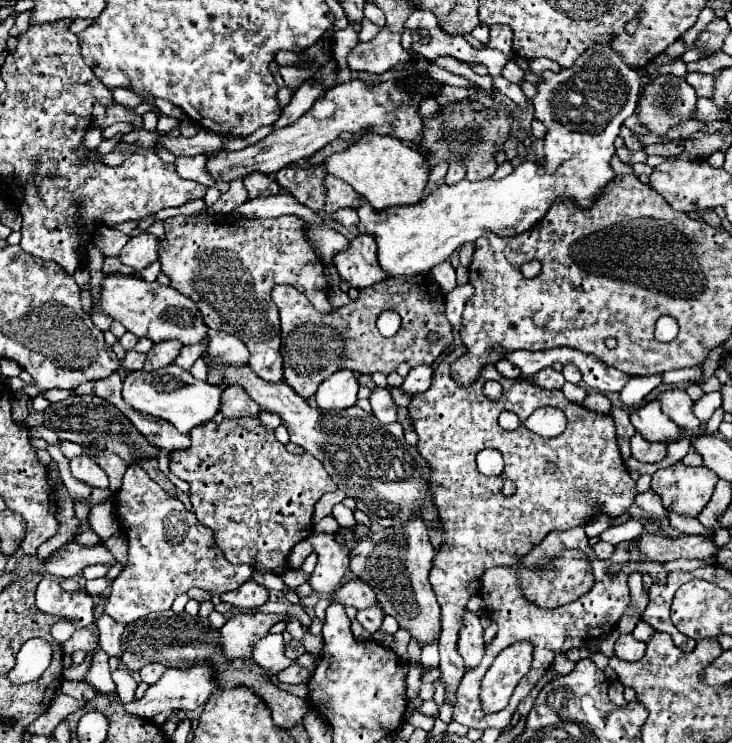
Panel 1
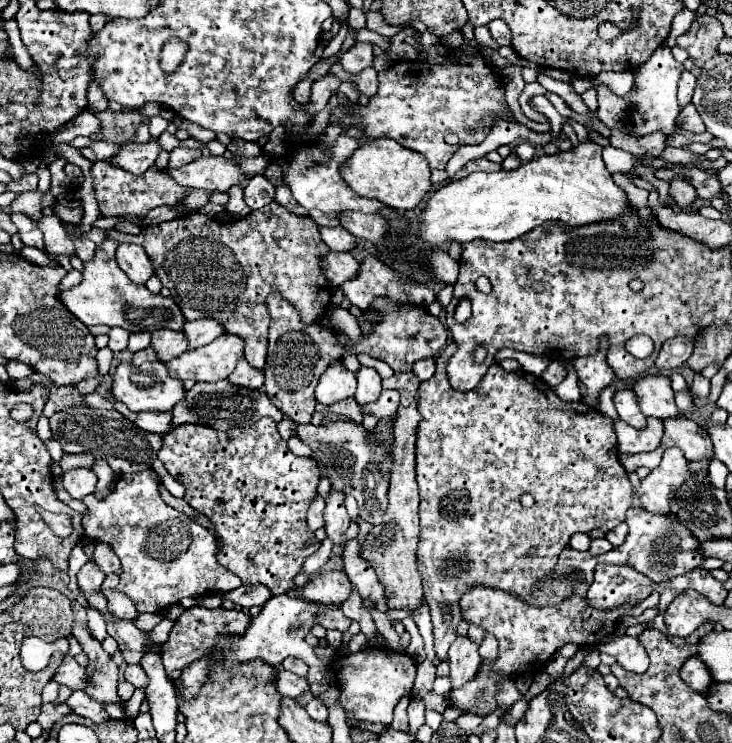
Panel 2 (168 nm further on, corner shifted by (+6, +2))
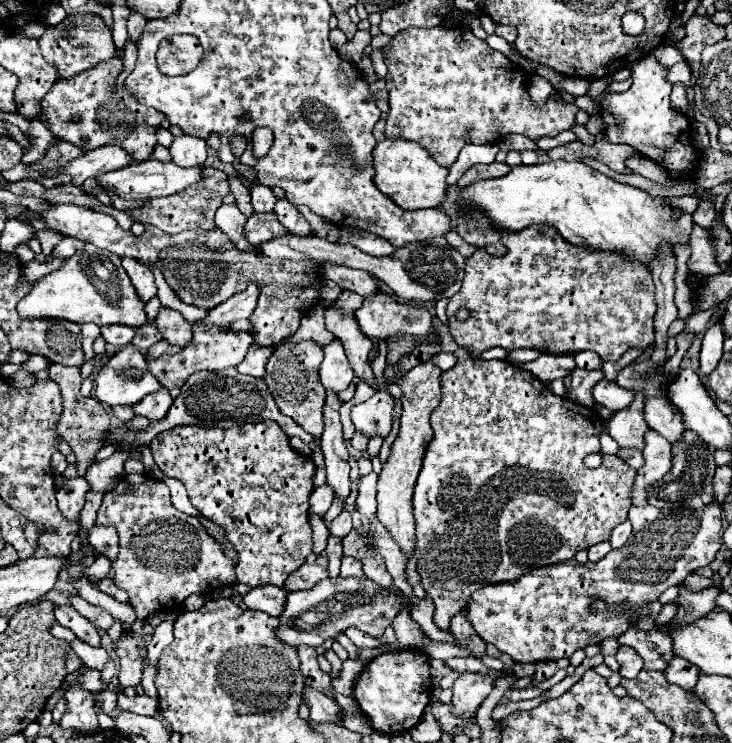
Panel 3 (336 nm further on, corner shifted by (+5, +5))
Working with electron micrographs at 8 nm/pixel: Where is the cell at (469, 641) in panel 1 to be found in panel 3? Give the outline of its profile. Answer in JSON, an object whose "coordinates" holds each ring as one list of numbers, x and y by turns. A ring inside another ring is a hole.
{"coordinates":[[464,672,452,686,454,690,452,714,464,720,476,718,478,708,482,706,486,696,492,692,492,688,494,688,494,680,480,674]]}

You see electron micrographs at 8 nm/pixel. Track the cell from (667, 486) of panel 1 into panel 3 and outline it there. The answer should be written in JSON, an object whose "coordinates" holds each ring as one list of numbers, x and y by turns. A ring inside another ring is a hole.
{"coordinates":[[648,430,644,434,644,466,638,470,636,474,636,482,634,482,634,492,632,492,632,504,636,506,644,506,648,504,648,494,646,488,652,486,652,482,658,482,664,474,668,474,670,466,672,466,672,458,670,458,670,442,656,434,654,430]]}

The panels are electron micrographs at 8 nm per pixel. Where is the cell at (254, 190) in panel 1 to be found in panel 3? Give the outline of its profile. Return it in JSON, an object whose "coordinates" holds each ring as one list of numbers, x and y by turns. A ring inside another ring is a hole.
{"coordinates":[[252,186,250,194,252,194,254,212,270,212,276,204,276,196,268,186]]}

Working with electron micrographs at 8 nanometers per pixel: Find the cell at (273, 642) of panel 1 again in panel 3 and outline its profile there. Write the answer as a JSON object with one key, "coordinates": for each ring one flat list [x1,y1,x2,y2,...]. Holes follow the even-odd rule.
{"coordinates":[[306,686,304,688,304,702,308,702,308,706,310,706,310,720,312,722,340,724,340,718,338,718,340,708,332,698,328,698,328,696,312,690,310,686]]}

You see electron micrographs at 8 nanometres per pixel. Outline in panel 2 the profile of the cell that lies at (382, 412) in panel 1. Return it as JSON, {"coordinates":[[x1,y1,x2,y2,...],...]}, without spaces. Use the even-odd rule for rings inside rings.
{"coordinates":[[361,367,357,373,357,393,355,399,359,405,367,405,377,401,381,395,381,377,375,369]]}

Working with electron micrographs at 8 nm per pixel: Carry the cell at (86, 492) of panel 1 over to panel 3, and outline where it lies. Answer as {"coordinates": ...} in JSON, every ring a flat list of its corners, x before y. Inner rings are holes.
{"coordinates":[[148,474,124,476,116,484,116,488,104,496,96,524,112,524,118,528,120,552,118,558,112,562,114,584,128,592,128,602,134,606,138,620,146,620,148,614,154,614,158,610,178,608,194,592,206,594,224,586,232,586,236,582,234,562,224,556,222,546,212,536,208,536,206,528,198,518,178,512,170,502,168,486,164,482,150,478]]}

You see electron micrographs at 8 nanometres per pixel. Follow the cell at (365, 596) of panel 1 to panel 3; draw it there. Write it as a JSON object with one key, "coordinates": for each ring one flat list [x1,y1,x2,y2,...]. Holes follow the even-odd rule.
{"coordinates":[[302,564,298,570,294,570,286,582,284,588,288,592,296,592,296,590,308,590,312,588,316,582,328,578,328,570,318,566,318,564]]}

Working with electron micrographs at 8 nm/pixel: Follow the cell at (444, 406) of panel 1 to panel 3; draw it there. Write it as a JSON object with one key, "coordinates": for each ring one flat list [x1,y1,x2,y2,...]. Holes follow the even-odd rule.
{"coordinates":[[458,348,456,352,456,366,448,372,442,372,442,402,438,408,432,412,432,428,434,428,434,440,428,444,424,464,414,488,414,518,416,518,416,548,414,556,418,560,418,574,420,582,426,590,426,594,432,598,436,610,434,610,434,624,442,630,448,630,450,618,458,614,460,610,466,608,468,598,472,596,474,590,478,590,482,584,496,584,496,582,506,582,514,580,532,568,538,566,548,566,554,562,564,562,576,556,580,550,588,550,590,546,610,540,610,532,626,520,628,508,632,506,630,494,634,488,634,476,636,470,624,464,618,456,608,456,602,454,602,464,598,468,586,468,584,458,588,454,600,452,600,442,598,434,602,430,600,416,596,410,580,406,568,398,556,396,548,390,544,382,540,382,534,374,510,364,508,360,476,360,472,358,464,348]]}

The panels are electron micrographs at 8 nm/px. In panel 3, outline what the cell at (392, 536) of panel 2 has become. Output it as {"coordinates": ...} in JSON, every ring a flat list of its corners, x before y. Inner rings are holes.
{"coordinates":[[418,364,412,368,404,380,400,382,400,388,404,392,402,398,402,416,400,416,400,432,392,444,392,454,388,462,382,468,380,480,378,480,378,518,380,522,390,530,392,538,400,544,402,552,410,556,416,542,416,522,412,514,412,494,414,484,422,466,422,458,426,452,428,442,434,438,432,426,430,426,430,414,442,400,442,388,440,388,440,374,442,370,432,364]]}

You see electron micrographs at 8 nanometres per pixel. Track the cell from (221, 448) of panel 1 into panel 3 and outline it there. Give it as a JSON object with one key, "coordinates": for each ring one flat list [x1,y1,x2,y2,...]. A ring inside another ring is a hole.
{"coordinates":[[276,422,244,424,244,426,232,426,228,430,222,430,222,428,202,428,202,426,176,426,172,430,166,430,164,434,158,434,152,440,150,448,152,448,152,456,154,456,156,466,164,472,164,476,180,480,186,486,186,490,188,490,190,502,202,512,202,516,206,516,208,520,216,522,218,526,222,526,226,530,228,540,234,544,234,548,238,550,238,556,240,556,240,562,236,566,238,582,248,584,248,586,272,584,272,586,280,586,282,588,284,586,284,578,288,578,288,574,292,574,292,570,300,568,306,562,306,556,312,552,312,530,310,530,310,524,308,524,308,498,310,498,310,492,314,488,312,478,314,478,316,466,314,466,310,456,302,456,302,454,292,450,292,446,288,442,288,436,280,430,280,426,276,426]]}

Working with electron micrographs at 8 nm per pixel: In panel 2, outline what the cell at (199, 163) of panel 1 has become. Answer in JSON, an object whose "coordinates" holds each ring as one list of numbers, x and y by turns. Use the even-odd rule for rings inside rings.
{"coordinates":[[177,147,171,151,171,159,169,159,169,167,181,167,181,165,187,165,189,161,195,161,197,157,201,157,201,151,199,149,183,149,183,147]]}

